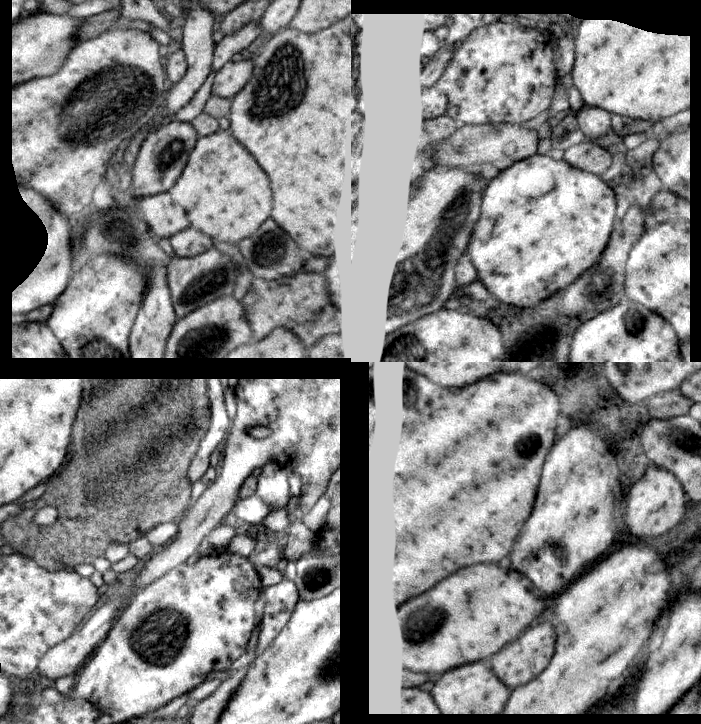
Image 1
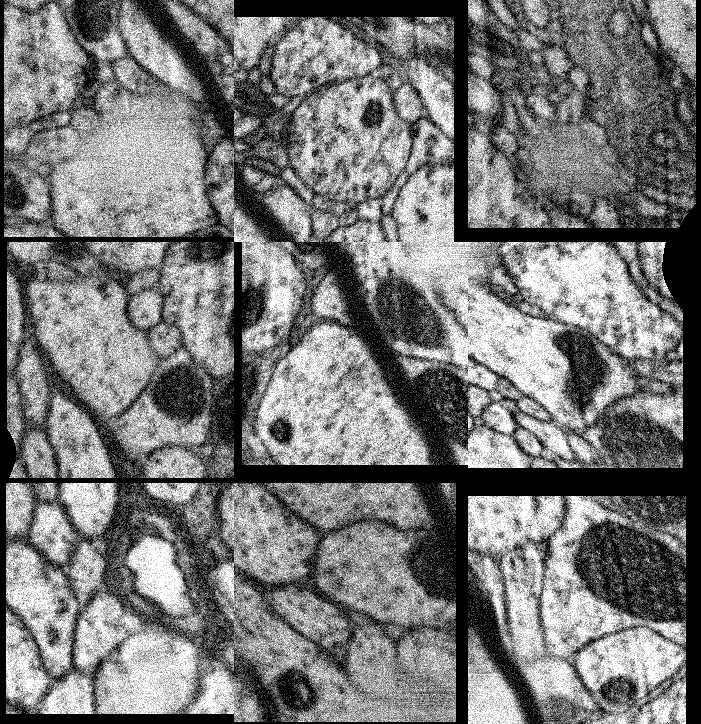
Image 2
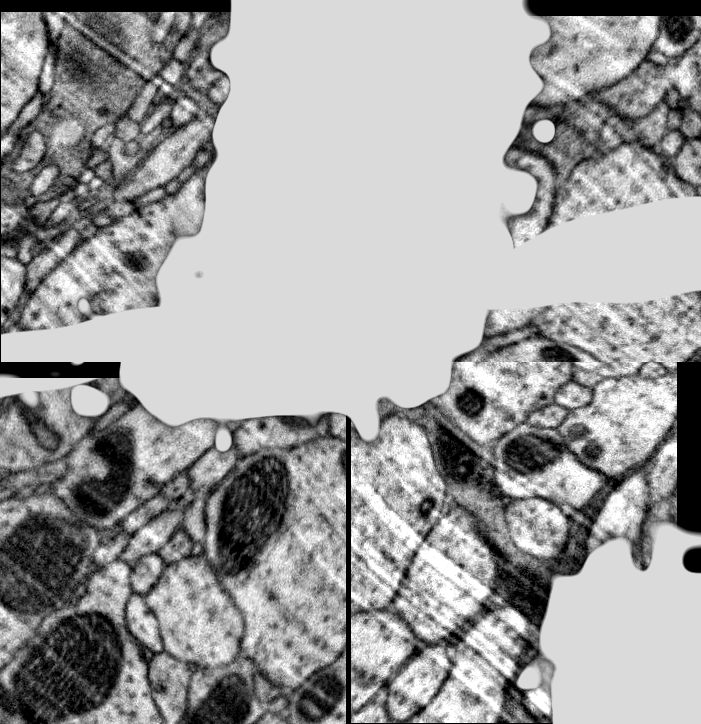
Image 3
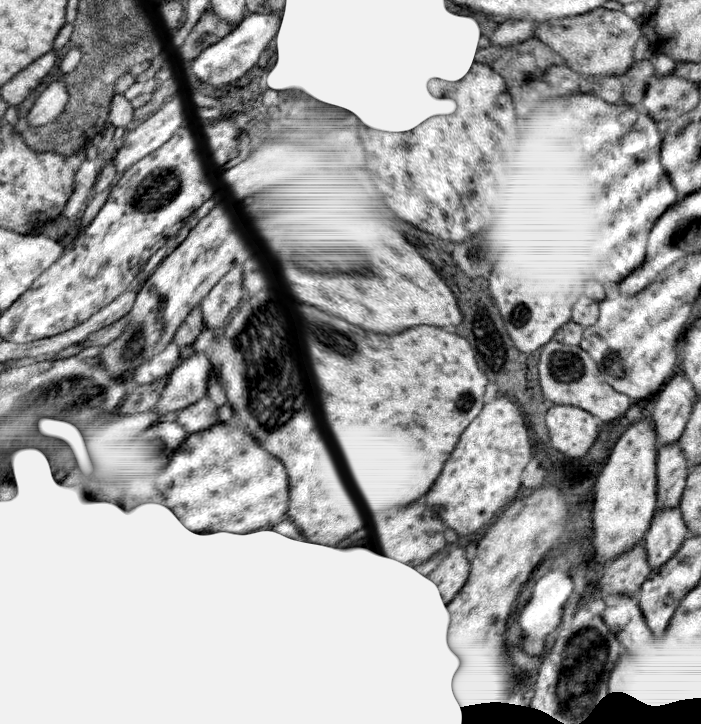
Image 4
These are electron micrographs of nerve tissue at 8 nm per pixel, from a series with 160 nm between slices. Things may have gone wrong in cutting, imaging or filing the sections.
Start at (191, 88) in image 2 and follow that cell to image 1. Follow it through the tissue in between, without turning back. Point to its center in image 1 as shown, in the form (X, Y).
(647, 51)

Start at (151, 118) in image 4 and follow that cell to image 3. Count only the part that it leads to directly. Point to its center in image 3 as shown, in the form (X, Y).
(173, 153)

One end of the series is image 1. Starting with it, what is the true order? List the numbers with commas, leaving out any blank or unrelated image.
1, 4, 3, 2

